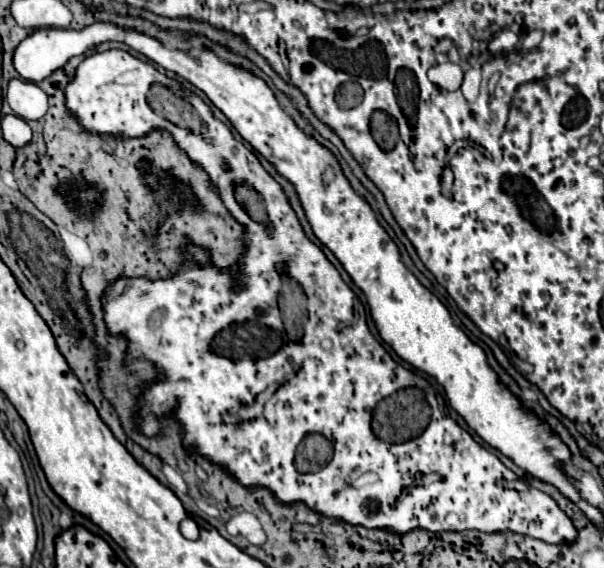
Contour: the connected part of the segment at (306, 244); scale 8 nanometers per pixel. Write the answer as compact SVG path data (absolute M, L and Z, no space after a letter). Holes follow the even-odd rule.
M114 48L114 50L106 50L106 52L94 52L94 54L86 56L86 58L80 62L74 80L66 86L66 104L68 104L68 110L70 110L74 116L78 116L80 122L82 122L82 126L84 126L86 130L90 130L90 132L112 134L112 136L124 136L124 138L142 136L142 134L146 134L146 132L152 130L152 128L164 128L164 130L172 132L176 144L188 154L188 158L190 158L192 162L200 164L200 166L210 174L212 182L218 186L220 196L222 196L224 204L228 206L228 210L232 212L232 216L248 228L248 230L246 230L248 252L246 252L246 256L244 256L244 268L242 268L242 274L244 274L244 276L242 276L242 282L246 284L246 288L240 290L240 292L232 292L232 284L236 284L236 280L232 280L230 274L218 272L218 270L208 270L208 266L212 266L212 264L208 262L208 254L206 254L204 250L196 248L196 246L190 246L192 260L188 260L188 262L182 266L182 270L180 270L174 278L154 280L154 282L150 282L150 280L146 280L146 278L138 278L138 280L120 278L120 280L116 282L116 286L112 288L112 296L110 296L110 298L106 300L106 304L104 304L104 310L106 310L106 316L104 316L104 318L106 318L108 330L114 332L114 334L122 334L122 336L128 338L128 342L130 342L130 344L128 344L128 356L130 356L130 358L146 358L146 360L152 360L152 362L158 366L158 370L164 374L164 380L162 380L162 382L152 382L152 384L146 384L146 388L144 388L142 412L140 412L140 422L138 422L140 430L142 430L146 436L158 434L158 432L160 432L158 418L160 418L160 416L168 416L168 414L174 410L176 418L184 424L184 430L186 430L186 434L184 434L184 446L186 446L186 448L188 448L188 446L196 446L196 450L198 450L202 456L206 456L206 458L210 458L212 462L216 462L216 464L224 466L226 470L230 470L244 486L248 486L248 488L250 488L250 486L266 486L266 488L270 488L270 490L272 490L282 502L286 502L286 504L300 500L300 502L304 502L308 508L316 508L316 506L318 506L318 512L324 514L324 516L340 518L340 520L350 522L350 524L356 524L356 526L388 528L388 530L394 530L396 534L406 534L406 532L412 530L412 528L424 528L424 530L430 530L430 532L440 532L440 530L456 530L456 532L462 532L462 530L504 532L504 530L512 530L512 532L518 532L518 534L526 534L526 536L544 540L544 542L548 542L548 544L572 544L572 542L576 542L578 532L576 532L572 520L558 508L558 504L556 504L548 494L544 494L544 492L532 488L530 484L522 482L522 480L520 480L512 470L508 470L492 452L488 452L488 450L482 448L478 442L474 442L474 438L472 438L466 430L462 430L462 428L450 418L450 414L448 414L448 410L446 410L446 404L444 404L442 396L440 396L436 390L432 390L432 394L428 394L428 400L432 400L434 420L430 420L430 426L426 426L424 434L420 434L420 436L416 436L416 438L412 438L412 440L406 440L406 442L402 442L402 444L390 444L390 442L384 442L384 440L380 440L378 436L374 436L374 432L372 432L372 410L376 408L376 404L378 404L382 398L386 398L386 396L394 394L396 390L400 390L402 386L414 386L414 384L418 384L420 378L418 378L412 370L408 370L408 368L404 368L404 366L400 366L398 362L392 360L392 356L384 350L384 346L382 346L382 344L372 336L372 332L368 330L366 318L356 318L356 312L354 312L354 296L356 296L356 294L354 294L350 286L342 280L340 272L338 272L338 270L334 268L334 264L326 258L326 254L304 234L304 230L302 230L302 226L300 226L300 222L298 222L298 218L296 218L296 214L294 214L294 210L292 210L292 206L289 204L288 197L282 187L260 164L256 154L246 148L242 142L238 142L238 140L234 138L230 128L226 126L224 122L216 120L216 118L212 116L210 106L206 106L206 104L202 102L202 99L195 94L192 94L191 104L195 110L198 110L198 114L200 114L200 118L202 118L202 122L204 122L204 126L206 126L206 130L204 130L202 134L194 134L194 132L190 132L190 130L186 130L186 128L180 128L180 126L176 126L176 124L172 124L172 122L168 122L168 120L156 116L154 110L152 110L152 108L148 106L148 102L146 102L148 89L156 83L160 83L164 86L174 86L174 84L176 84L174 80L170 80L170 78L166 78L164 74L160 74L152 64L142 62L142 60L134 58L132 54L128 54L128 52L124 52L124 50ZM233 182L235 184L248 184L261 195L266 209L269 209L270 224L273 224L273 221L275 221L275 230L268 232L264 224L254 222L254 220L248 216L248 212L246 212L246 210L238 204L238 200L234 198L234 190L230 190L230 183ZM283 262L287 264L289 275L282 275L276 268L278 264L282 264ZM287 276L296 280L296 282L304 288L304 294L306 294L306 298L308 298L308 330L306 330L302 342L298 342L298 344L292 344L292 342L286 338L284 324L282 324L282 320L280 320L278 296L280 284ZM268 386L274 386L276 390L274 390L274 394L270 396L270 400L266 402L264 414L262 414L260 418L254 418L254 420L248 420L248 422L240 422L240 424L234 424L234 426L232 426L232 424L226 424L226 422L222 420L222 412L228 412L230 408L240 408L242 404L252 404L252 402L256 400L256 396L258 396L262 390L266 390ZM310 432L324 434L324 436L334 444L335 454L332 460L330 460L324 468L320 468L318 472L302 474L302 472L298 472L296 466L294 466L294 452L296 452L296 446L300 444L300 440L302 440L306 434L310 434Z

